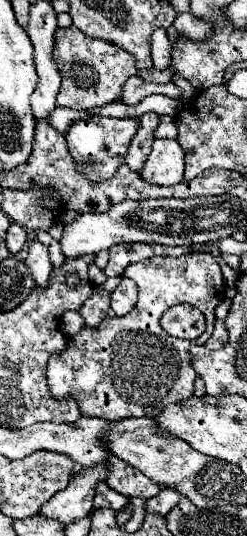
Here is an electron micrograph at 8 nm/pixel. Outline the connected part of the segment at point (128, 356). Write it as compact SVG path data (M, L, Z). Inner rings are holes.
M190 253L182 257L148 257L144 261L132 263L126 267L124 277L132 279L138 285L140 297L136 307L124 317L104 319L94 331L84 327L80 333L66 337L66 349L54 353L48 361L46 381L52 399L74 399L84 417L100 417L106 421L118 421L126 417L154 417L166 405L180 403L192 397L194 393L194 369L190 365L190 347L188 339L174 339L160 327L160 315L178 303L194 305L206 317L206 331L200 335L200 345L206 343L214 331L214 311L218 303L226 297L226 283L216 259L210 253Z

